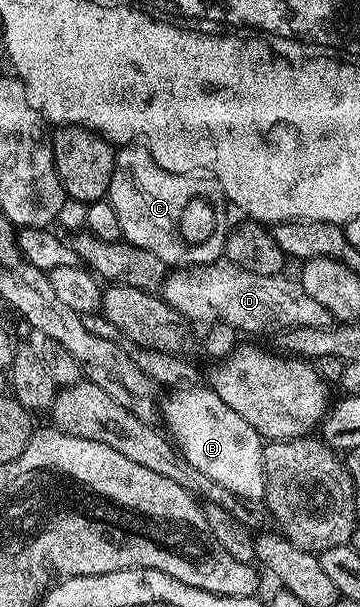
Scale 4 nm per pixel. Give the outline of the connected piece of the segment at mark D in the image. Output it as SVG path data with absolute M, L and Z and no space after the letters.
M223 258L212 264L182 266L173 271L164 288L164 299L195 325L227 324L242 334L266 332L273 324L283 330L304 326L329 328L335 323L334 316L304 291L302 283L289 280L288 276L252 274L252 270L244 270Z

